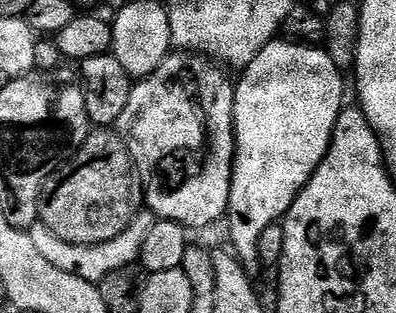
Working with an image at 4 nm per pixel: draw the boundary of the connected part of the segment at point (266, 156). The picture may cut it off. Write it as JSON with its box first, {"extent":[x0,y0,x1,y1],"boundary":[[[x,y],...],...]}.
{"extent":[228,38,344,274],"boundary":[[[275,38],[271,40],[247,68],[241,69],[234,85],[234,173],[230,179],[230,206],[228,209],[228,221],[230,220],[230,244],[238,261],[244,265],[247,272],[254,274],[259,271],[258,247],[260,246],[260,234],[268,230],[268,226],[279,223],[285,217],[286,212],[292,206],[292,202],[300,194],[302,187],[310,181],[310,175],[318,169],[324,154],[330,145],[330,139],[336,126],[336,118],[342,112],[344,101],[342,101],[342,76],[343,73],[332,62],[332,58],[327,54],[325,47],[315,46],[313,44],[295,44],[285,38]]]}

